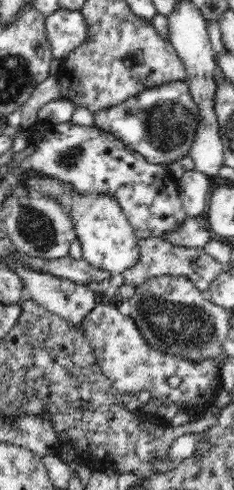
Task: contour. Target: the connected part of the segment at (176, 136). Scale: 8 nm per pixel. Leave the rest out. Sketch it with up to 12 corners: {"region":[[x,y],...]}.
{"region":[[188,82],[144,89],[93,126],[146,162],[188,158],[198,105]]}

